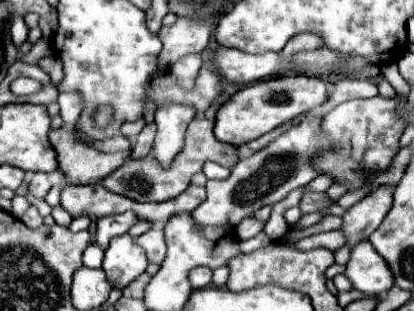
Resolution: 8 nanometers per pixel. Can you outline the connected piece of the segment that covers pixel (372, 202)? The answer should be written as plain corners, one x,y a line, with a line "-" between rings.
380,186
378,190
370,192
358,204
346,210
342,216
342,232
346,236
346,246
356,246
382,224
384,216
388,214
388,206
392,206
392,188

